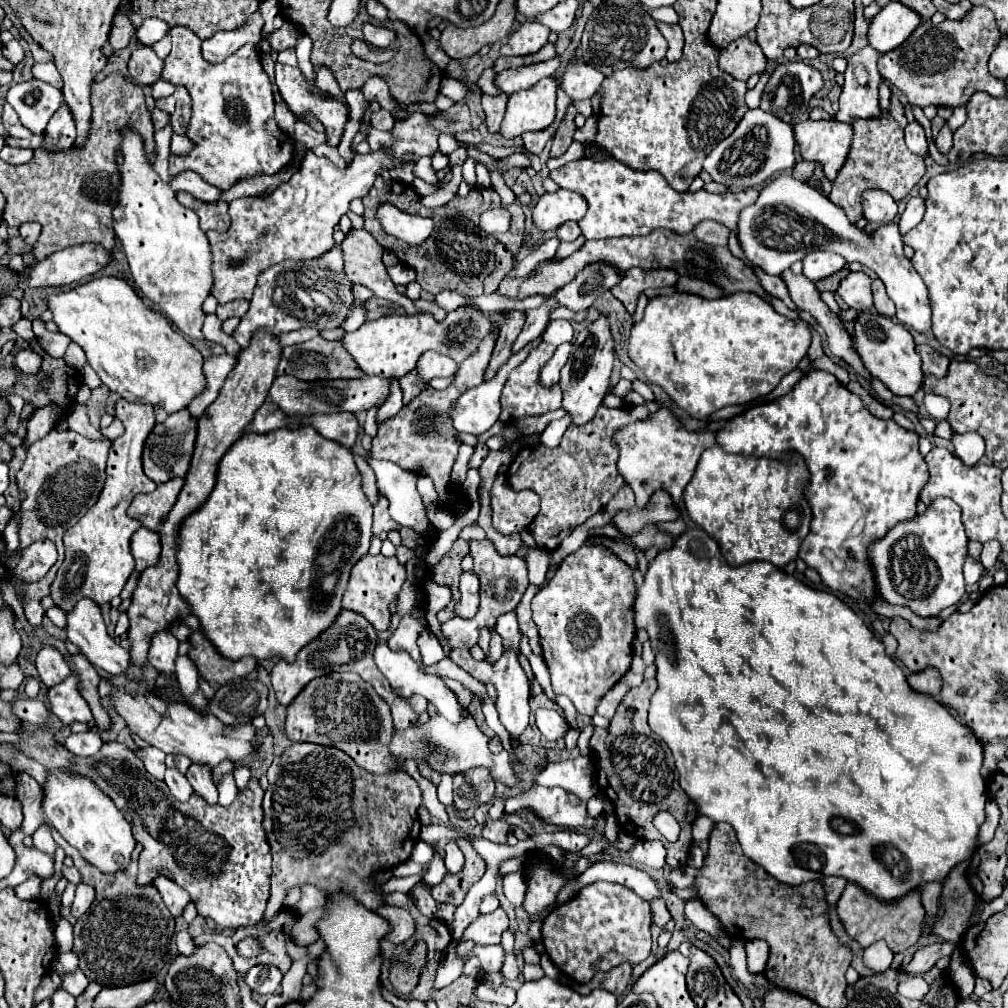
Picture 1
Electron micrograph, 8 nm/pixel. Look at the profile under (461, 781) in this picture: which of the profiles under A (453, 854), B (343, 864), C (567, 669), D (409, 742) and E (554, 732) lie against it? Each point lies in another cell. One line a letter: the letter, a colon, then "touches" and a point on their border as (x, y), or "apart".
A: apart
B: apart
C: apart
D: touches (477, 767)
E: apart

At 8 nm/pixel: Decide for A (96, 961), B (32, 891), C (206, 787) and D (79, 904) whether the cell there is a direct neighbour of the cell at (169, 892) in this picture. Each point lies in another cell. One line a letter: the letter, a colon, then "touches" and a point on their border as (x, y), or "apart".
A: touches (163, 901)
B: apart
C: apart
D: apart

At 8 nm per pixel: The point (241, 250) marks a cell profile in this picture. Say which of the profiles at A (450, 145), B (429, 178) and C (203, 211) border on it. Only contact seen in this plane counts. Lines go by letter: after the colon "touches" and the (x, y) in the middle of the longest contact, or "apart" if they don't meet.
A: touches (437, 141)
B: touches (421, 157)
C: touches (229, 225)

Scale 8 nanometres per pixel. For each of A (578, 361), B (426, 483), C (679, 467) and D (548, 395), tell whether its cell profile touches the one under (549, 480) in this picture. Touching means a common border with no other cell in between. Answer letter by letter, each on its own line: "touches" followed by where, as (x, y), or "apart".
A: touches (587, 421)
B: apart
C: touches (617, 445)
D: apart

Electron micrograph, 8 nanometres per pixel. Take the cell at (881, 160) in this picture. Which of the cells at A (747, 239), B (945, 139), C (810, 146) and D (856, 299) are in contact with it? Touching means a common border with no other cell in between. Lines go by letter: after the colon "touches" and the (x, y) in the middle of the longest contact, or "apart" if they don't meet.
A: touches (843, 210)
B: apart
C: touches (848, 150)
D: apart

